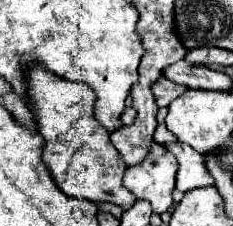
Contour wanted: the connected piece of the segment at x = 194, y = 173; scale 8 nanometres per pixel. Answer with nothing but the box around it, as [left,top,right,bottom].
[163,141,215,191]

